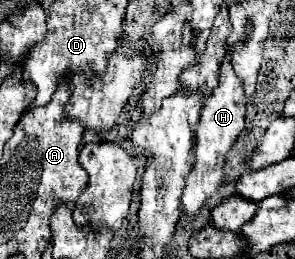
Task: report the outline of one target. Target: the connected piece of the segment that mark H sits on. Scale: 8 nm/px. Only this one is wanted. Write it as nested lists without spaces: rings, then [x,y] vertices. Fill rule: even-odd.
[[[226,53],[224,61],[220,65],[220,83],[204,99],[200,121],[198,121],[196,131],[194,131],[196,163],[186,177],[186,187],[184,187],[184,195],[182,195],[182,207],[184,207],[188,217],[196,217],[198,211],[202,209],[204,201],[220,189],[222,173],[224,173],[224,157],[244,129],[244,113],[246,113],[244,83],[236,77],[236,73],[230,65],[230,53]]]

